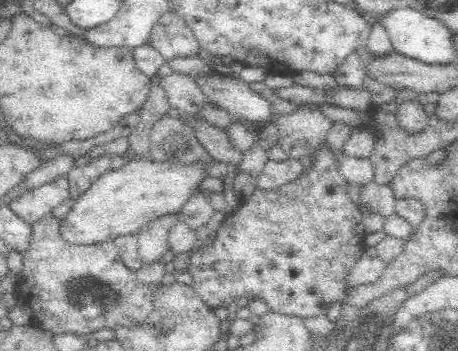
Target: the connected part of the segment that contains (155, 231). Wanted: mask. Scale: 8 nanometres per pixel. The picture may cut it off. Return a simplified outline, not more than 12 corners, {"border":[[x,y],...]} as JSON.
{"border":[[163,215],[136,234],[143,264],[157,262],[168,247],[168,230],[179,219]]}

